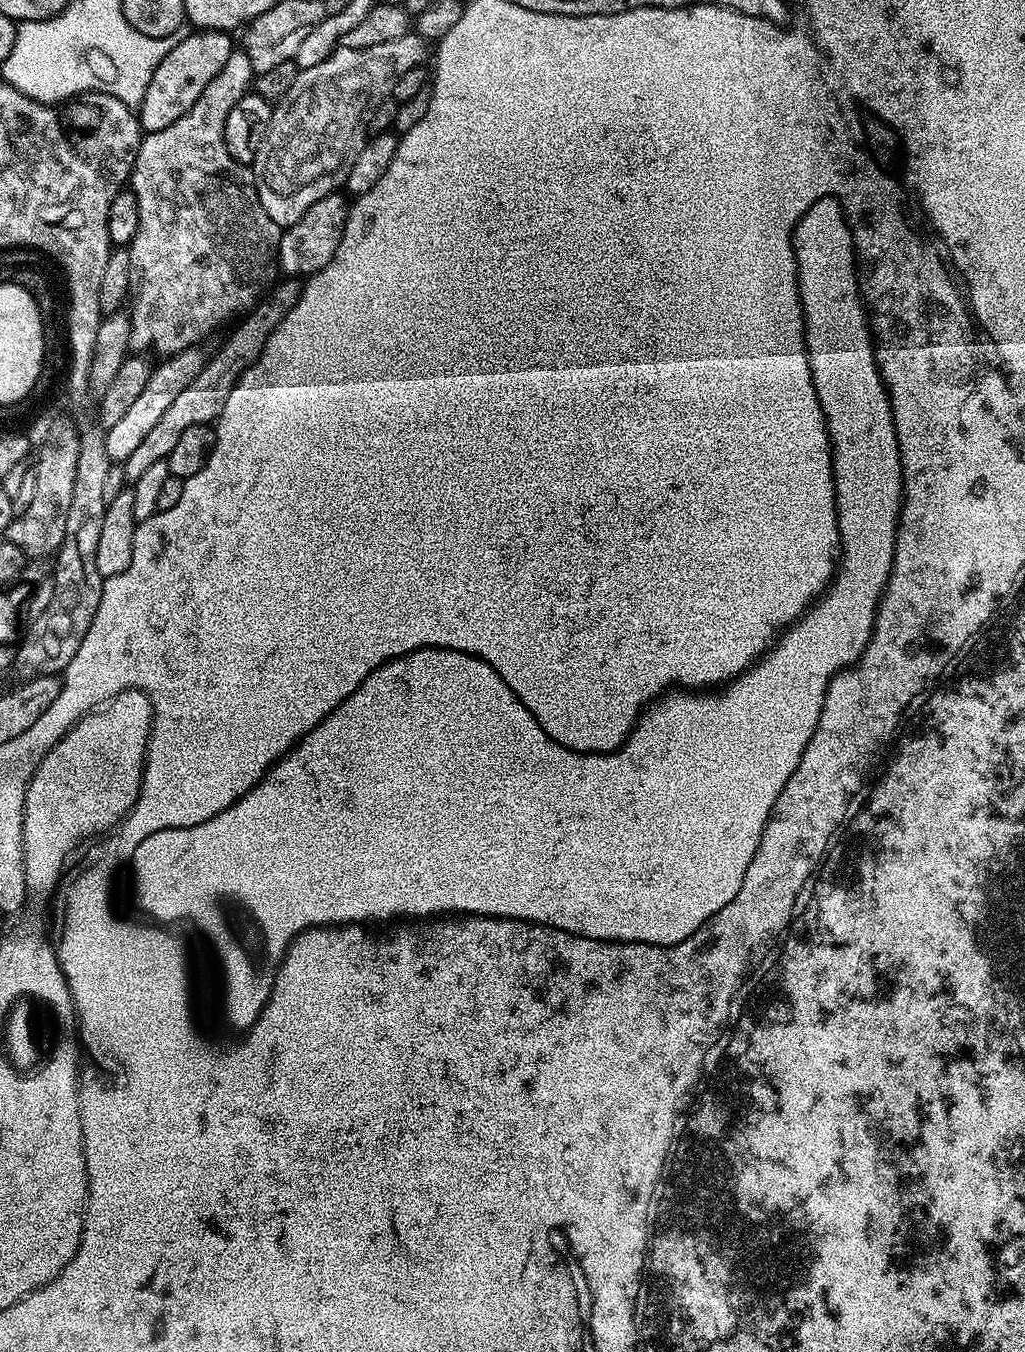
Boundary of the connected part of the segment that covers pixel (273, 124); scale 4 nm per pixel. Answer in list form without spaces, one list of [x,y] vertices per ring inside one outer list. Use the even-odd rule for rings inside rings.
[[[415,34],[394,38],[394,42],[382,42],[382,46],[370,46],[362,50],[337,47],[332,55],[318,62],[318,66],[301,68],[295,73],[297,76],[285,90],[284,97],[275,101],[268,128],[256,151],[256,159],[250,165],[256,178],[258,198],[266,214],[270,214],[270,218],[274,218],[281,229],[286,230],[303,218],[306,210],[314,206],[314,202],[347,185],[354,158],[360,153],[366,139],[364,128],[370,105],[373,101],[385,99],[399,76],[421,67],[428,56],[428,48],[429,41]]]

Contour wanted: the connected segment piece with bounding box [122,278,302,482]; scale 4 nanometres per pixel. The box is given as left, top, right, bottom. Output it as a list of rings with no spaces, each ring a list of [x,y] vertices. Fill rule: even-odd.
[[[296,278],[284,279],[288,280],[281,279],[271,289],[270,294],[265,295],[256,307],[231,329],[233,332],[225,338],[224,345],[216,352],[216,357],[208,365],[201,367],[200,373],[188,383],[186,390],[182,390],[182,394],[178,394],[178,398],[170,402],[166,414],[162,414],[162,418],[150,429],[150,434],[146,434],[145,440],[134,450],[134,454],[130,454],[130,458],[122,462],[125,481],[135,482],[142,478],[142,473],[149,466],[154,466],[154,462],[167,460],[170,450],[174,450],[175,444],[181,440],[186,430],[190,430],[190,426],[212,424],[220,417],[222,406],[226,406],[226,398],[230,398],[230,390],[236,388],[242,374],[262,354],[270,334],[278,330],[278,322],[282,322],[282,318],[286,318],[286,314],[290,314],[290,310],[298,302],[301,281]]]

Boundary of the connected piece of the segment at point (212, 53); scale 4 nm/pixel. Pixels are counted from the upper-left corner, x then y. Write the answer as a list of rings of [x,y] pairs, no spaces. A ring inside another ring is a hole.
[[[196,30],[186,34],[162,62],[158,62],[158,70],[150,78],[150,86],[146,86],[144,101],[138,106],[140,127],[145,133],[166,130],[170,122],[178,122],[198,97],[206,85],[214,79],[214,74],[222,70],[226,58],[234,51],[233,37],[227,32],[209,32],[207,30]]]

